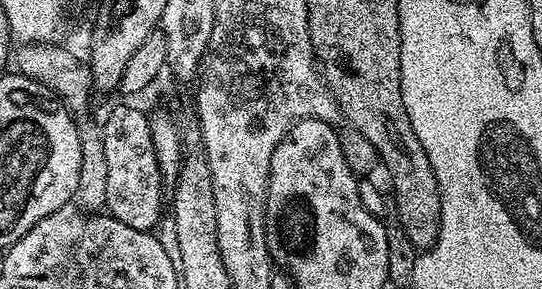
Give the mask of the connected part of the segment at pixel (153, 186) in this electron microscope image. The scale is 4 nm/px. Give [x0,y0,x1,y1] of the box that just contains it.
[101,106,165,231]

